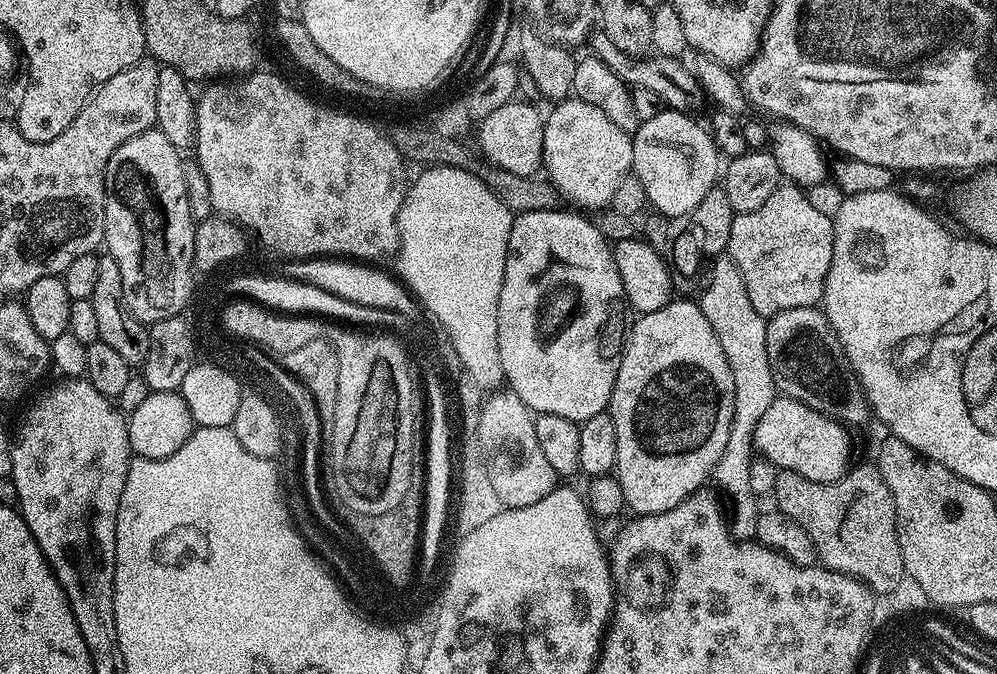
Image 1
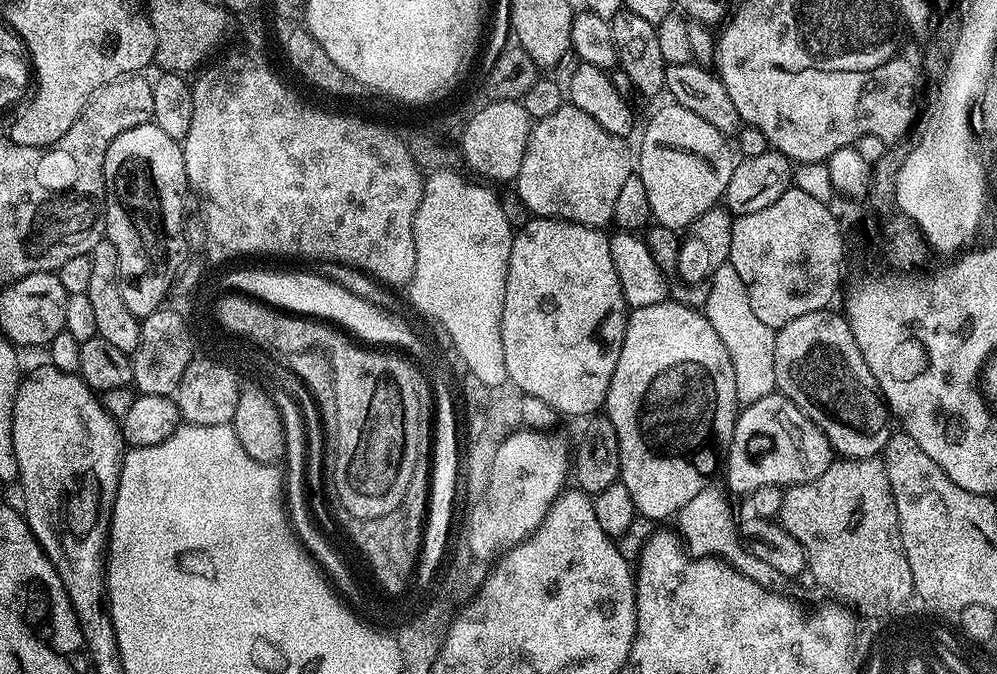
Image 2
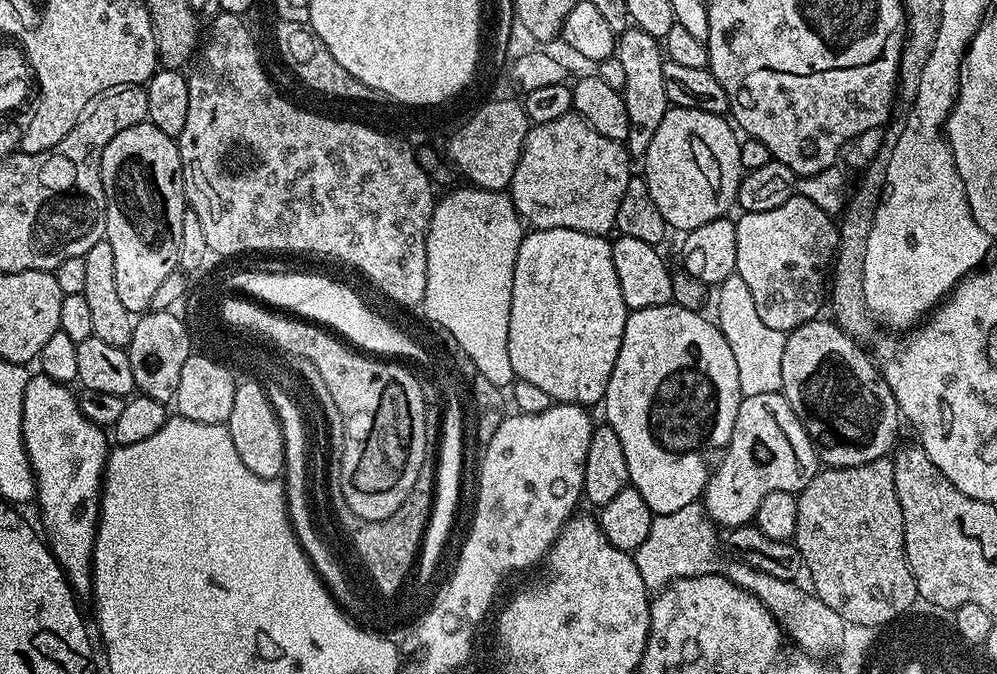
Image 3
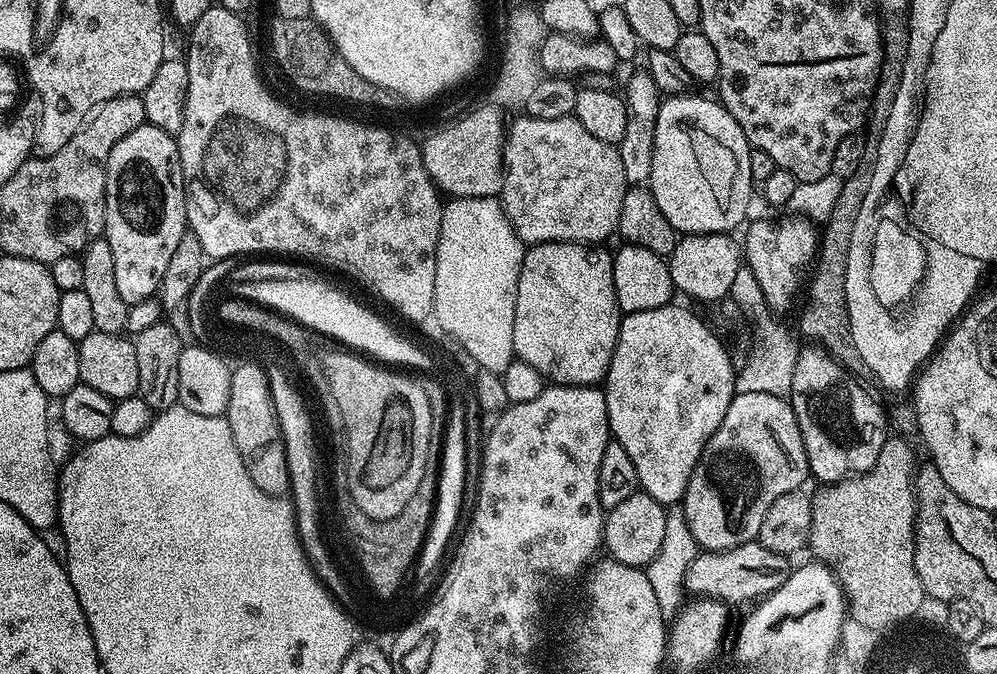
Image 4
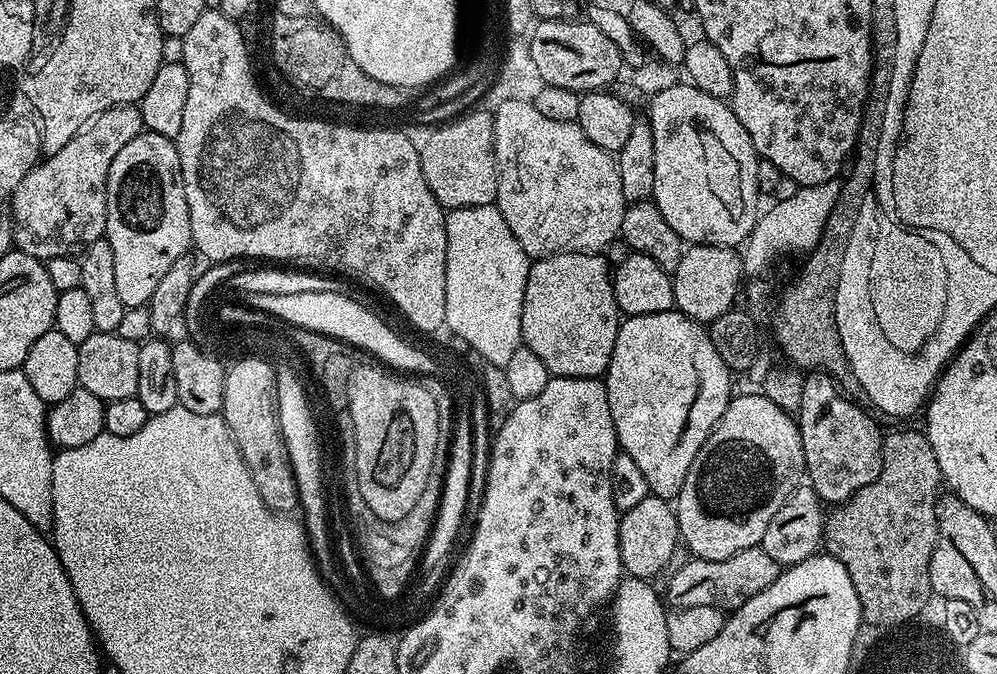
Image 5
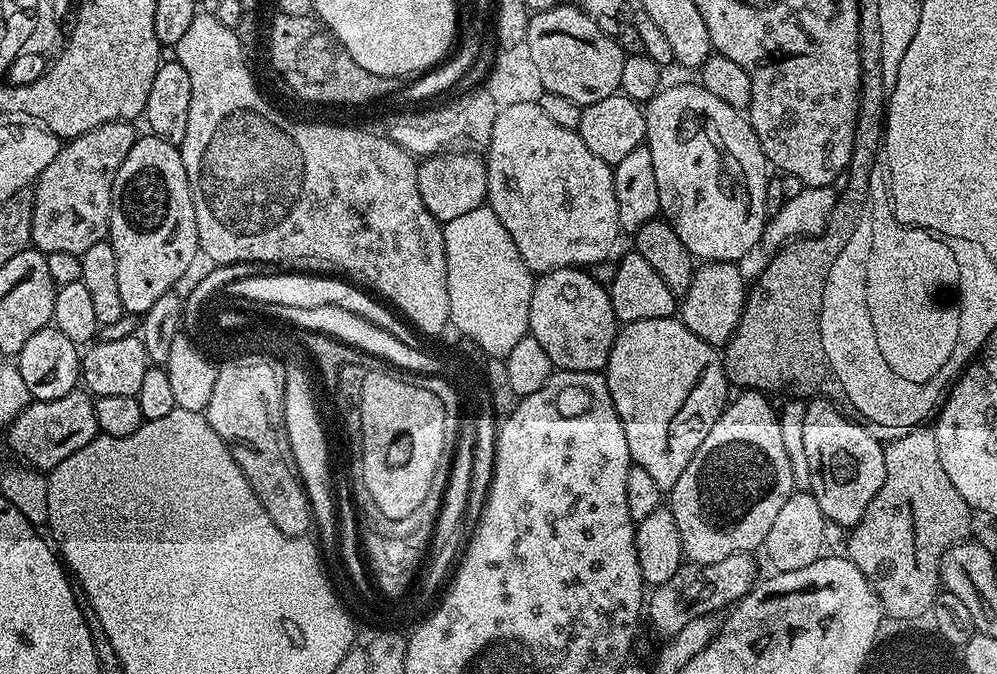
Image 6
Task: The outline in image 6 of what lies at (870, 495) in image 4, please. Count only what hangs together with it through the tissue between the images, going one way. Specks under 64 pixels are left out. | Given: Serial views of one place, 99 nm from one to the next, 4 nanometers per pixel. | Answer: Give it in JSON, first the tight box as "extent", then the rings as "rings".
{"extent":[847,426,974,622],"rings":[[[917,426],[905,431],[897,440],[884,444],[884,461],[886,462],[886,478],[882,482],[882,490],[866,506],[866,514],[847,533],[849,560],[862,570],[862,574],[876,589],[879,596],[896,612],[896,622],[916,620],[919,616],[927,617],[932,604],[936,601],[937,592],[941,591],[940,563],[942,558],[956,544],[969,539],[972,528],[974,510],[954,490],[946,470],[942,470],[942,462],[938,458],[938,438],[935,431],[928,426]]]}

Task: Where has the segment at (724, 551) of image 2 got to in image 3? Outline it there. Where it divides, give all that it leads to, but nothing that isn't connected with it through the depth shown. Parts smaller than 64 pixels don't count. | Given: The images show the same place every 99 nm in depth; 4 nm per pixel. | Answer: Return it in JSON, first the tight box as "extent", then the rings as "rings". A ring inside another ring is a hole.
{"extent":[634,502,845,658],"rings":[[[700,502],[682,506],[682,510],[674,510],[674,514],[653,515],[650,534],[646,534],[646,542],[642,542],[642,546],[638,546],[634,553],[638,574],[642,574],[644,585],[650,590],[659,590],[668,587],[673,580],[707,576],[719,569],[730,582],[754,594],[754,598],[758,598],[758,602],[770,610],[772,617],[790,637],[791,643],[801,651],[820,658],[825,655],[823,652],[832,652],[845,643],[840,616],[834,614],[834,610],[830,610],[826,602],[822,602],[807,587],[799,588],[799,583],[754,570],[739,558],[724,560],[720,564],[716,547],[722,544],[722,540],[716,537],[716,532],[717,525],[713,524],[708,511]],[[719,564],[720,568],[716,568]]]}

